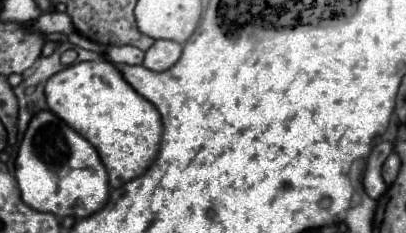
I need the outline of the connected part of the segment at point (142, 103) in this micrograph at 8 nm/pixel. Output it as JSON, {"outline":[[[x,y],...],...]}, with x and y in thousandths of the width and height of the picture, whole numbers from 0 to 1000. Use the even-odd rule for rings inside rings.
{"outline":[[[244,258],[165,283],[116,343],[111,412],[121,472],[234,627],[264,721],[273,807],[347,755],[382,687],[401,575],[397,498],[372,438],[303,343],[283,275]]]}

